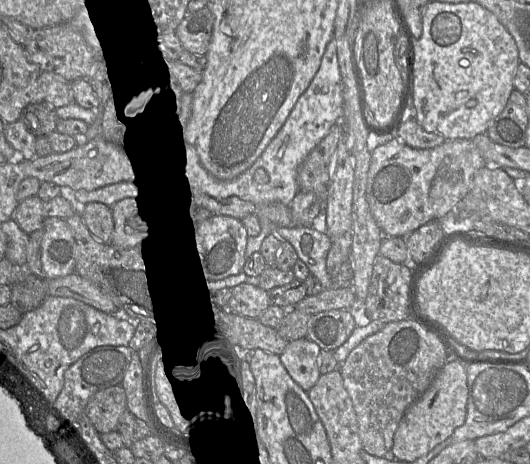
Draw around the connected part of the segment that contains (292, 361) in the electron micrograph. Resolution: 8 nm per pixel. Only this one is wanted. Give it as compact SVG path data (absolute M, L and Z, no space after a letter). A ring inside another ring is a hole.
M307 337L290 341L279 355L282 365L291 378L306 392L317 382L320 347Z

